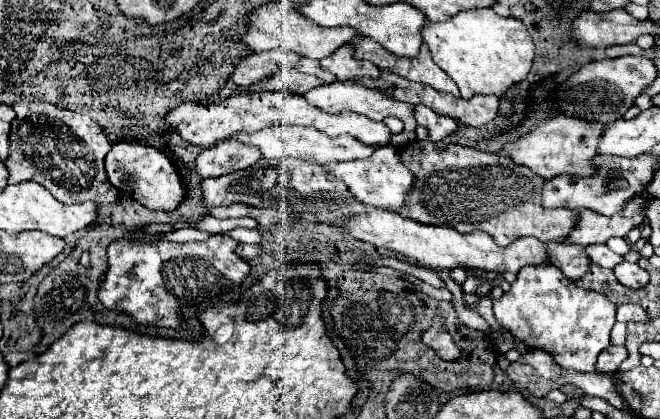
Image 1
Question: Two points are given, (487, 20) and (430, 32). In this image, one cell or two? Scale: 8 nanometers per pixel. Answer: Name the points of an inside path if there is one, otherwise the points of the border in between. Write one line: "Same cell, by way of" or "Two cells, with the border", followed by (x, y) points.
Same cell, by way of (482, 27), (439, 30)

